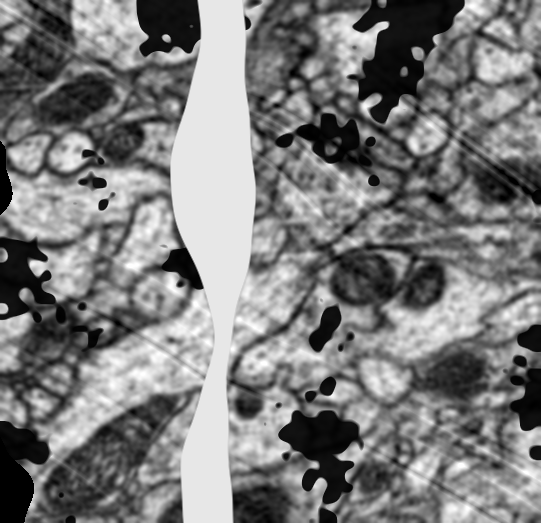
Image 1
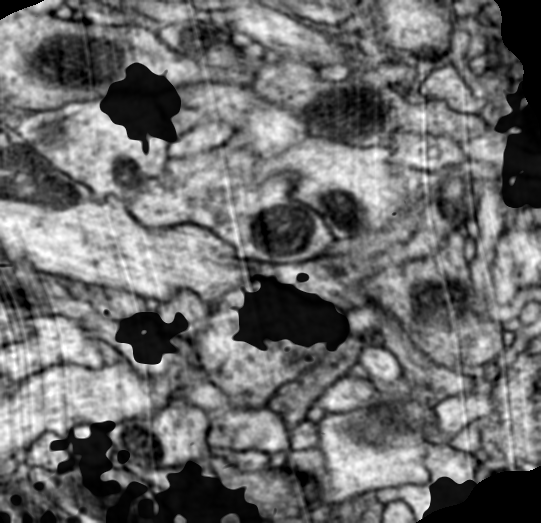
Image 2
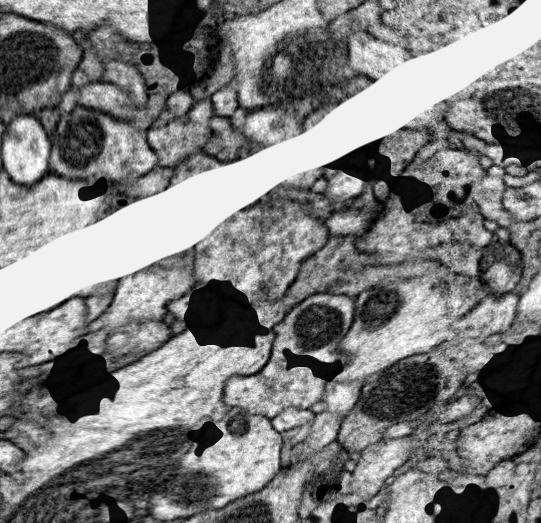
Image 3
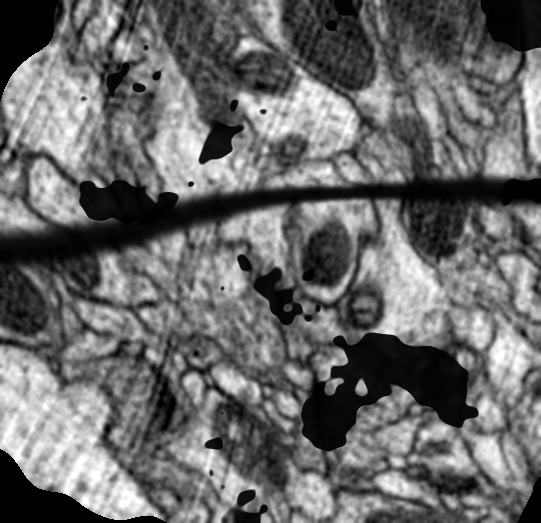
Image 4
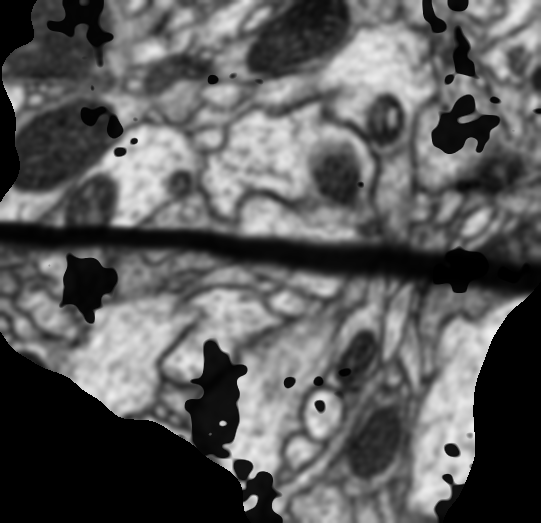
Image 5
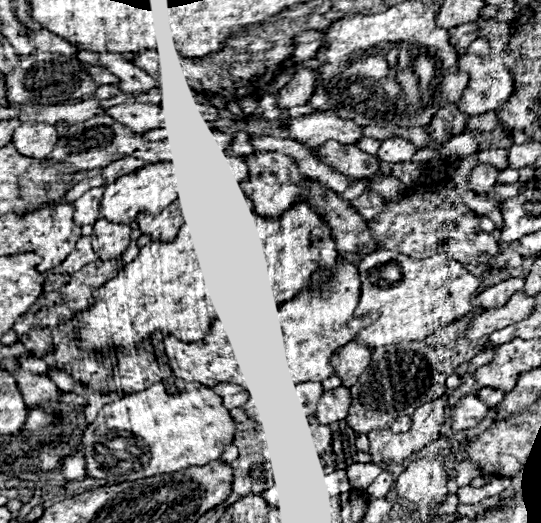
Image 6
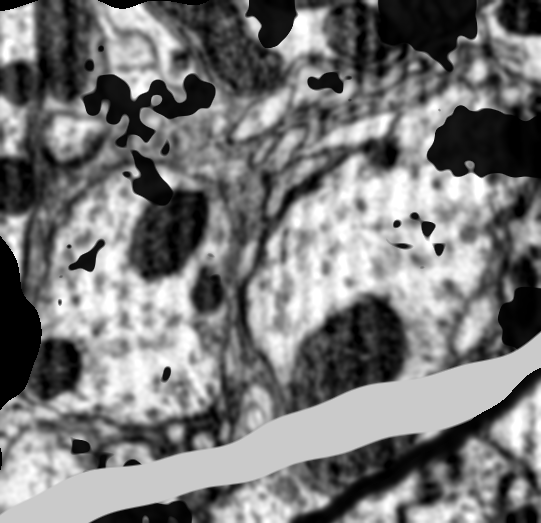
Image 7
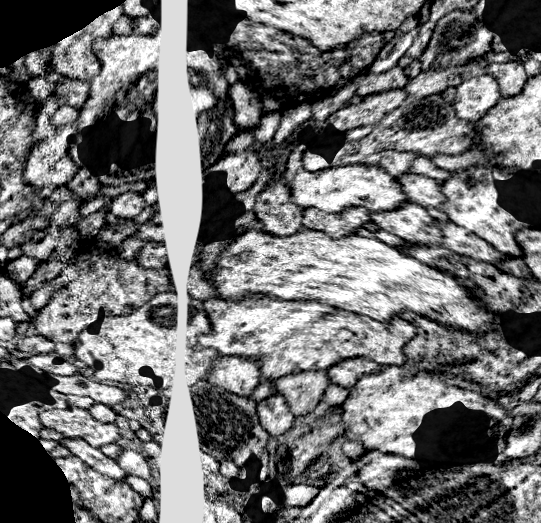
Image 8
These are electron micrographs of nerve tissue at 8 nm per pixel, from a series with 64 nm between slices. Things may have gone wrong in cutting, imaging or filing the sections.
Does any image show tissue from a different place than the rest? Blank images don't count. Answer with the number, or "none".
7

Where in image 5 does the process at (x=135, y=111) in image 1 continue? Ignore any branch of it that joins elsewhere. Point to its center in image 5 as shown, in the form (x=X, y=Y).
(x=395, y=318)

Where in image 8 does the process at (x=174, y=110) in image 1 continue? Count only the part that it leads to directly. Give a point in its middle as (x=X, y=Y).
(x=403, y=37)

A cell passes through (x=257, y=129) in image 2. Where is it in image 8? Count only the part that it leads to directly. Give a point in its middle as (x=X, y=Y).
(x=234, y=375)

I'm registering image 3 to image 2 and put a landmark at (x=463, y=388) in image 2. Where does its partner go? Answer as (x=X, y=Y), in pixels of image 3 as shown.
(x=419, y=131)

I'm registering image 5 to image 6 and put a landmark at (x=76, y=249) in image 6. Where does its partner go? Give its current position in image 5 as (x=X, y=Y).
(x=240, y=282)

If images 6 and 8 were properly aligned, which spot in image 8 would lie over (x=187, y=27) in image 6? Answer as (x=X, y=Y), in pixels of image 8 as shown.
(x=347, y=20)

